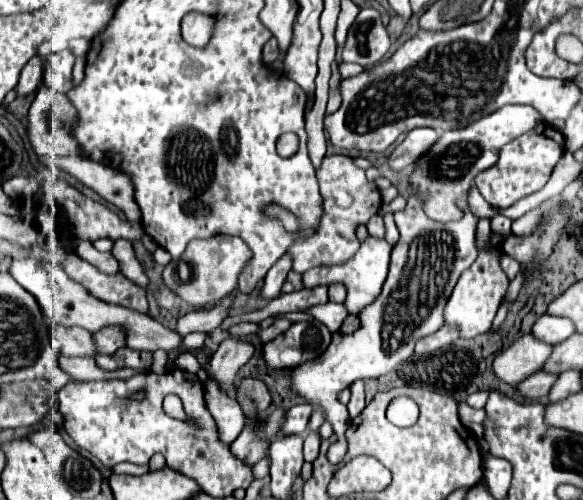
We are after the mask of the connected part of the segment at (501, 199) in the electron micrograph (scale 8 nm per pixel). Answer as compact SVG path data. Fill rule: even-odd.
M538 124L531 131L519 136L517 140L505 144L499 152L499 160L491 168L487 168L485 172L479 172L479 176L475 176L475 184L481 190L481 196L491 206L509 208L517 200L541 190L547 184L557 160L564 153L563 141L556 142L547 136L560 136L560 138L563 138L562 134L550 124Z

